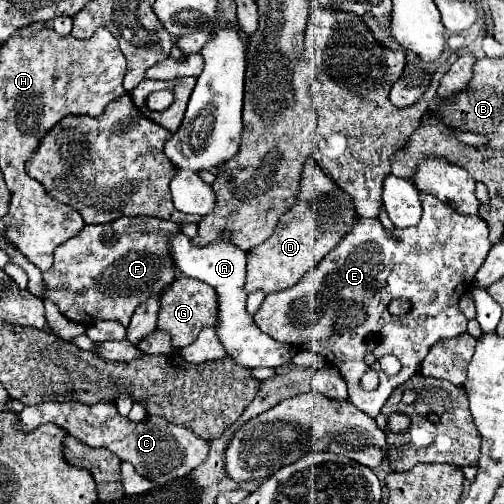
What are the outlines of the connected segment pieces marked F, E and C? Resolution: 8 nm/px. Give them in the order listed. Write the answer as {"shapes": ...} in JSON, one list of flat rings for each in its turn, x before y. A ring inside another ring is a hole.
{"shapes":[[[124,216,112,224,84,226,78,236,66,240,54,250,54,264,48,272,42,274,42,282,46,288,44,300,54,302,60,308,60,312,66,314,66,318,80,322,84,326,90,326,92,322,100,320,116,320,122,326,128,326,132,312,146,298,150,298,150,294,158,294,176,280,178,270,172,266,172,260,164,250,164,234,172,236,176,232,180,232,176,222,148,216,136,216,136,218]],[[420,192,420,202,424,208,422,220,412,228,404,228,404,230,396,228,394,234,388,234,382,228,380,220,366,220,356,216,356,222,348,232,348,236,344,236,342,242,320,260,320,264,316,264,292,288,276,294,268,294,254,316,258,328,266,332,270,338,274,338,276,342,290,344,298,350,312,350,316,354,322,354,326,362,334,366,340,372,340,376,346,380,350,402,372,418,378,416,380,408,384,406,392,390,404,384,418,370,432,344,466,332,468,320,464,318,464,314,460,314,458,300,472,286,474,274,478,272,478,268,482,266,482,262,486,260,492,248,492,242,488,240,488,226,482,218,458,214,456,210,452,210,452,206,440,202,438,198,426,192],[336,296,340,298,340,302,346,300,348,306,338,306,340,302],[396,298,406,298,412,304,412,308,404,316,388,314,388,304],[368,334,376,334,378,338,378,346,374,350,368,350,364,346],[386,354,396,356,402,364,400,372,394,376,388,376,380,370,380,358],[368,368,376,370,380,376,380,384,372,392,366,392,360,386,360,378]],[[104,400,92,406,80,402,42,402,36,406,24,406,22,412,16,412,16,416,20,430,36,430,42,424,56,424,92,448,108,448,122,462,130,462,138,474,156,484,184,478,200,466,208,454,208,442,196,436,190,428,178,426,162,416,146,416,142,422,132,422,118,414,114,402]]]}

